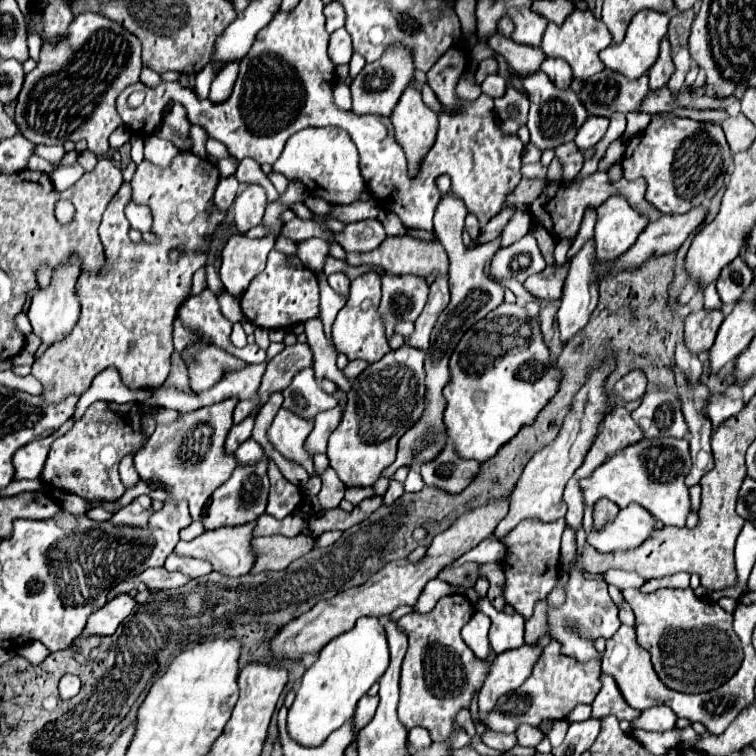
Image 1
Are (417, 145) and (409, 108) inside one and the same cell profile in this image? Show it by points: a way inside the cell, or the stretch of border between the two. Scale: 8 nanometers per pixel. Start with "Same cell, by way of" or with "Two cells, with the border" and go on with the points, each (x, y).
Same cell, by way of (410, 126)

